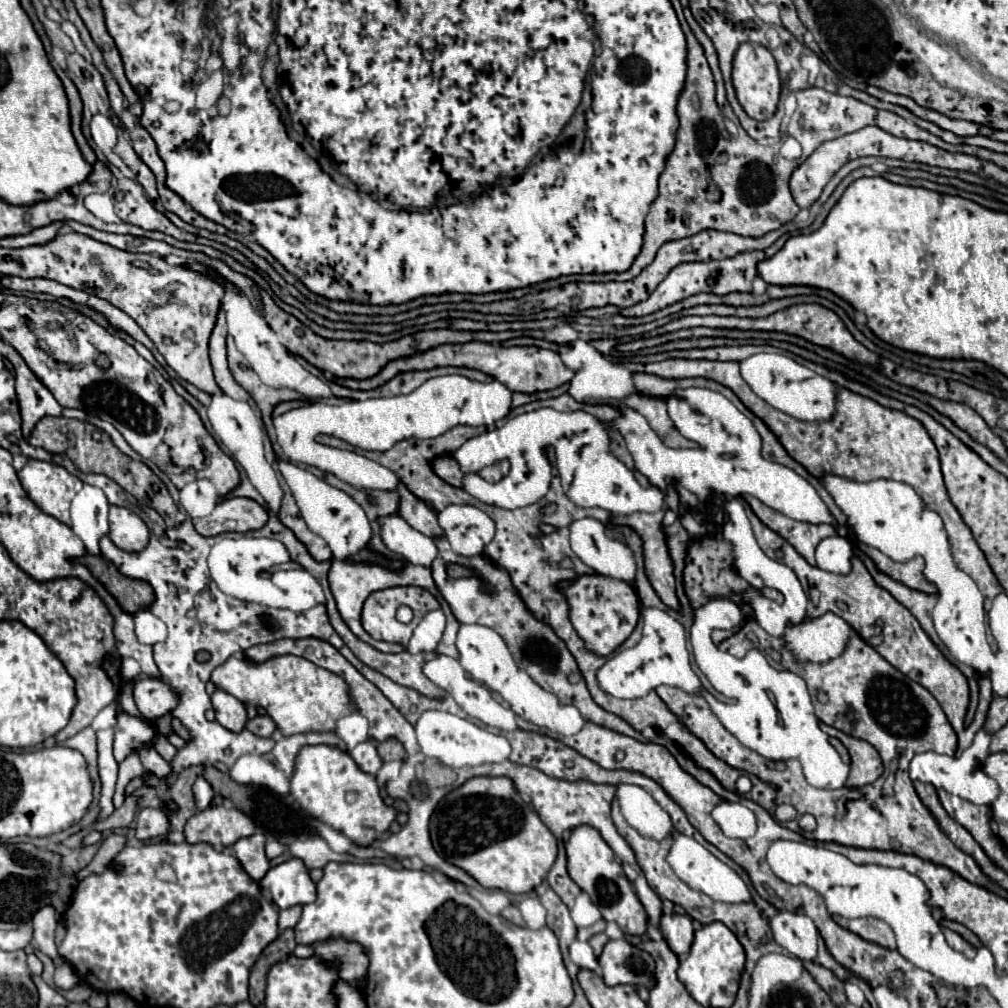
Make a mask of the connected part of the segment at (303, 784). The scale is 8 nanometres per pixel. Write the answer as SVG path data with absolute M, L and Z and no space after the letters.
M306 745L298 751L290 779L290 795L314 819L344 833L360 847L372 845L396 819L396 811L384 805L376 779L364 773L346 751L334 745Z

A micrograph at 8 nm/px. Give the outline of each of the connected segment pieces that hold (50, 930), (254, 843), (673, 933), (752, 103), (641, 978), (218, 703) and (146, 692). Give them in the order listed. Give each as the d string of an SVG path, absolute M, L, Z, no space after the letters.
M48 905L48 907L42 907L34 919L34 945L48 957L56 959L58 957L58 951L56 951L56 943L54 943L54 929L56 929L56 913L54 909Z
M252 835L252 837L244 837L238 843L234 843L234 857L242 863L242 867L246 869L246 873L254 879L260 881L266 871L270 869L270 863L264 855L264 835Z
M662 915L660 931L676 955L686 955L694 939L692 919L688 915Z
M742 43L734 55L732 79L734 79L738 101L752 119L764 121L776 113L778 99L780 99L780 77L778 77L776 59L766 47L754 43Z
M626 939L608 941L598 963L608 987L632 985L638 993L646 995L656 985L654 957Z
M216 689L212 695L212 705L214 705L214 711L216 711L216 721L220 725L224 725L226 729L230 731L240 731L246 727L246 707L242 701L238 701L234 695L222 691L222 689Z
M152 677L136 681L132 687L132 697L140 715L148 721L170 713L178 703L178 697L168 683Z

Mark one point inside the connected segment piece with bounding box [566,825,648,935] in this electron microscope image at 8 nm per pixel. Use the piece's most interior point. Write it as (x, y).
(592, 864)

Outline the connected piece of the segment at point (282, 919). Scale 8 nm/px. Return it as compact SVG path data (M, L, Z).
M294 905L294 907L290 907L290 909L280 911L280 917L278 917L278 927L280 927L280 931L284 931L284 929L288 929L288 927L294 927L294 925L298 923L300 915L302 915L302 907L300 907L300 905Z

